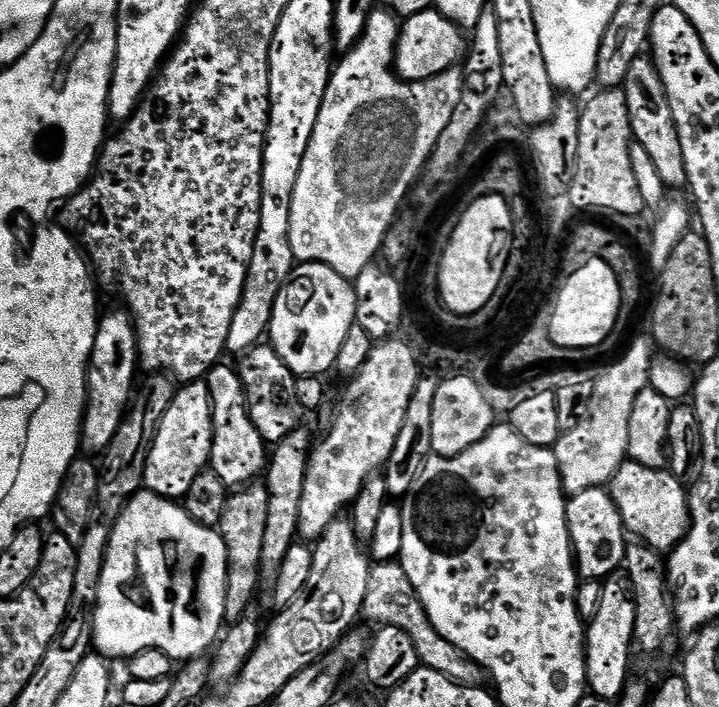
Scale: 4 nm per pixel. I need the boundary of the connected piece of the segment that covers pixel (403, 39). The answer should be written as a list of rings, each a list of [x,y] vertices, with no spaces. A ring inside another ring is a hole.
[[[435,7],[427,8],[422,14],[407,17],[399,25],[394,67],[397,76],[402,80],[413,82],[432,80],[438,74],[455,69],[463,61],[465,55],[465,33],[459,25],[448,20]]]

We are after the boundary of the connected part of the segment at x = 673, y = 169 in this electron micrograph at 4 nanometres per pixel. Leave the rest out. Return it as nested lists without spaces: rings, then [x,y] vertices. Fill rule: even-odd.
[[[645,54],[634,58],[630,70],[626,73],[622,91],[626,94],[626,110],[630,110],[630,126],[635,143],[641,144],[654,161],[665,189],[683,189],[688,183],[688,175],[686,158],[682,155],[682,138],[678,138],[678,126],[674,126],[674,110],[670,110],[666,86],[662,86],[658,66],[651,55]]]

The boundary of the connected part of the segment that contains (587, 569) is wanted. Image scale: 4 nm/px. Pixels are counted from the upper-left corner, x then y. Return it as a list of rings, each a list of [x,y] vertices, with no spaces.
[[[607,487],[582,490],[582,494],[571,497],[566,522],[572,539],[572,551],[576,553],[576,567],[584,580],[602,582],[611,572],[621,571],[630,540],[622,514],[618,514],[618,506],[614,506],[614,498]]]

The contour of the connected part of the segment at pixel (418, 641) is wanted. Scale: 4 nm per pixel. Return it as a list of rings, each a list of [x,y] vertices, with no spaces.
[[[376,562],[369,567],[362,616],[365,621],[373,620],[376,626],[389,624],[398,626],[398,630],[406,630],[406,634],[410,634],[410,642],[414,642],[414,650],[418,650],[421,665],[438,670],[438,674],[450,678],[454,683],[472,686],[482,676],[481,668],[469,656],[460,652],[458,646],[450,646],[450,642],[446,642],[446,638],[434,630],[422,602],[416,596],[416,587],[410,578],[406,578],[406,570],[399,562]]]

